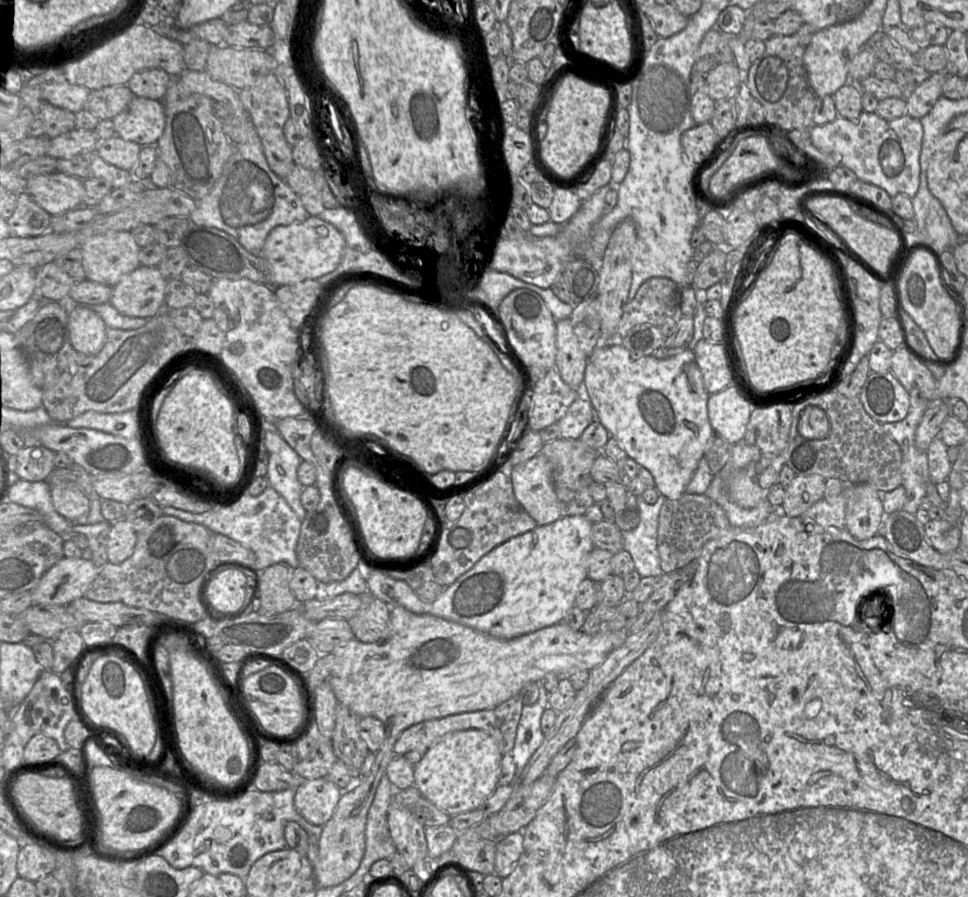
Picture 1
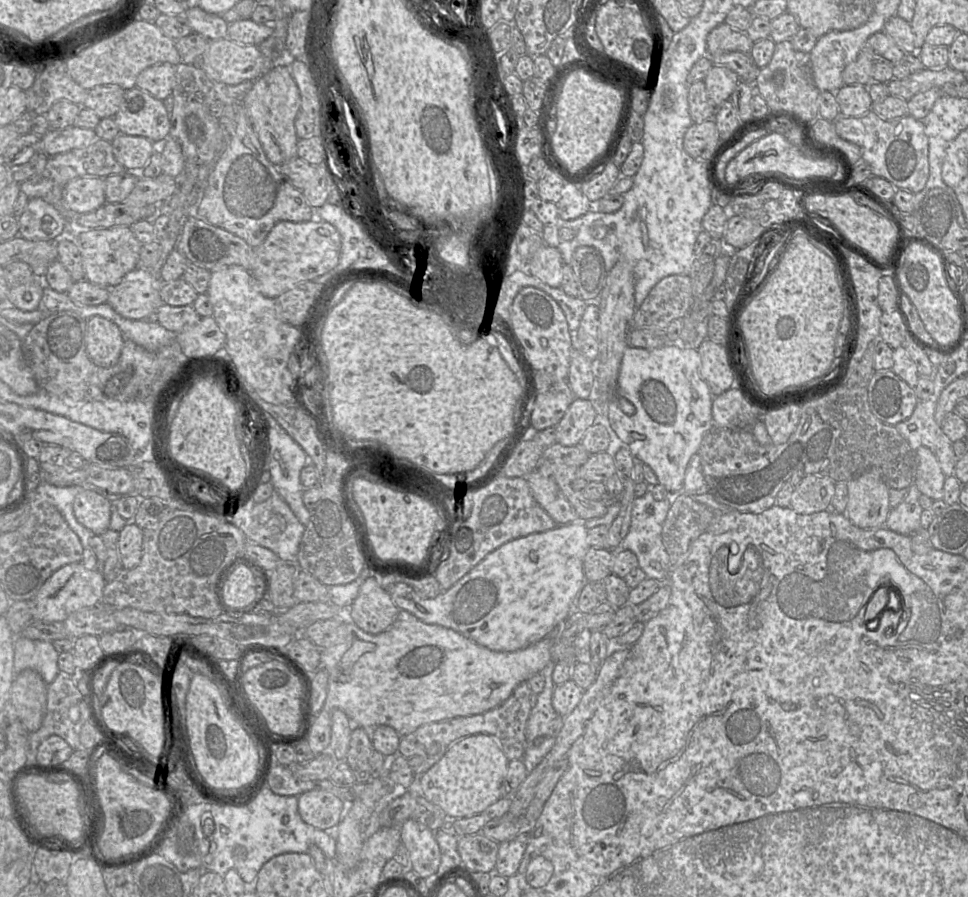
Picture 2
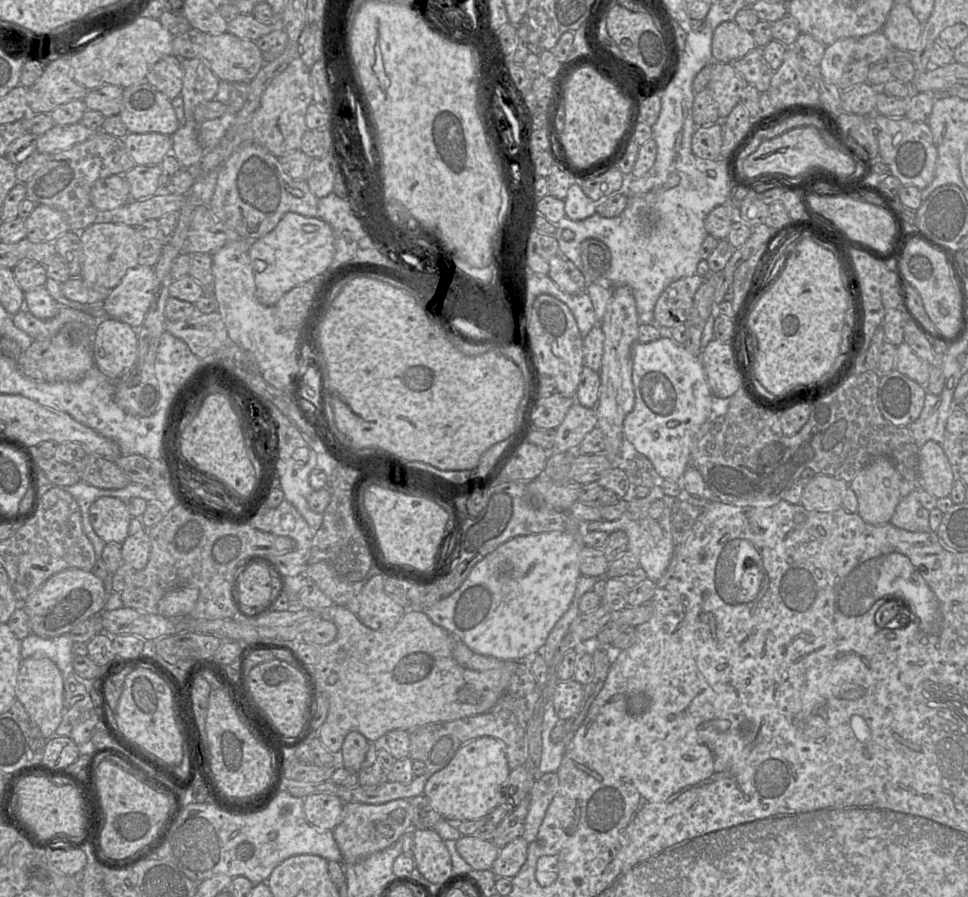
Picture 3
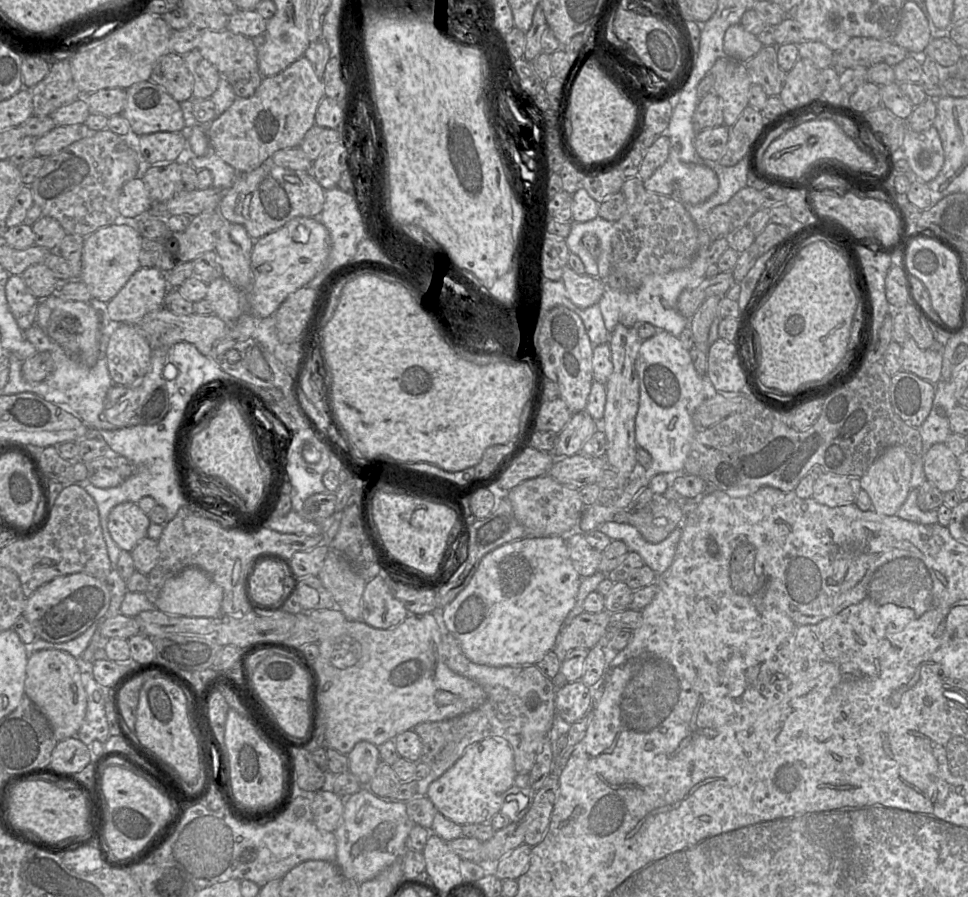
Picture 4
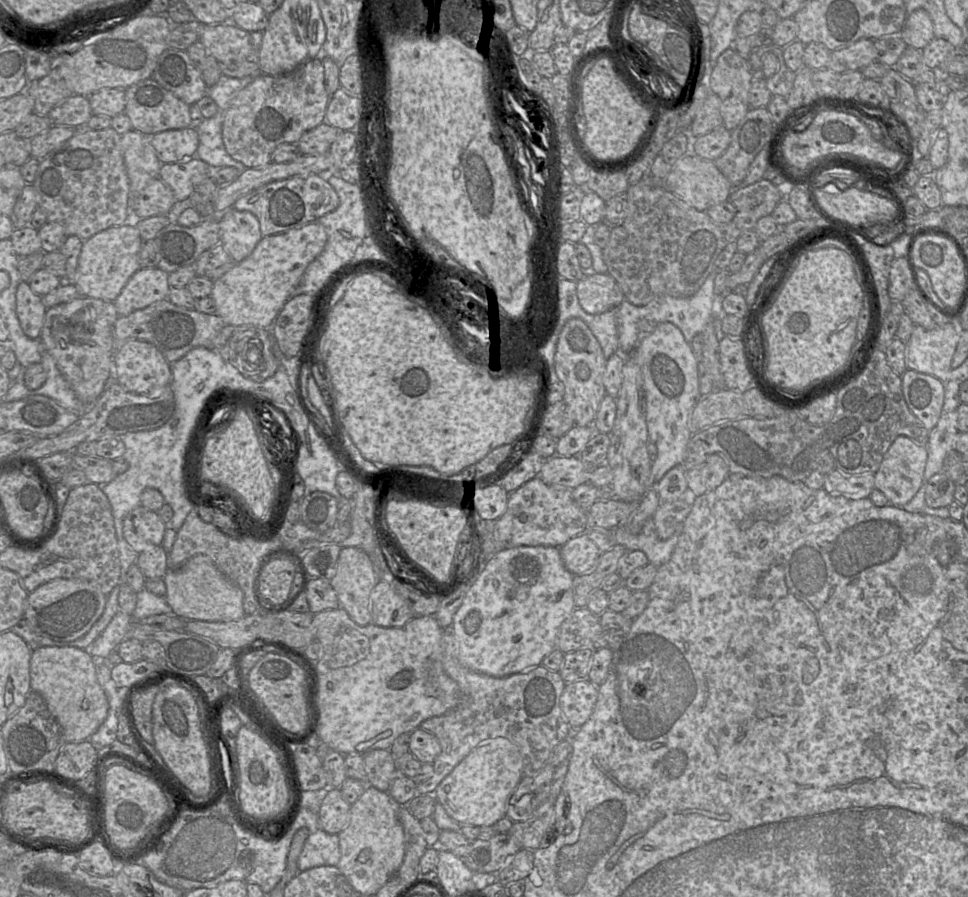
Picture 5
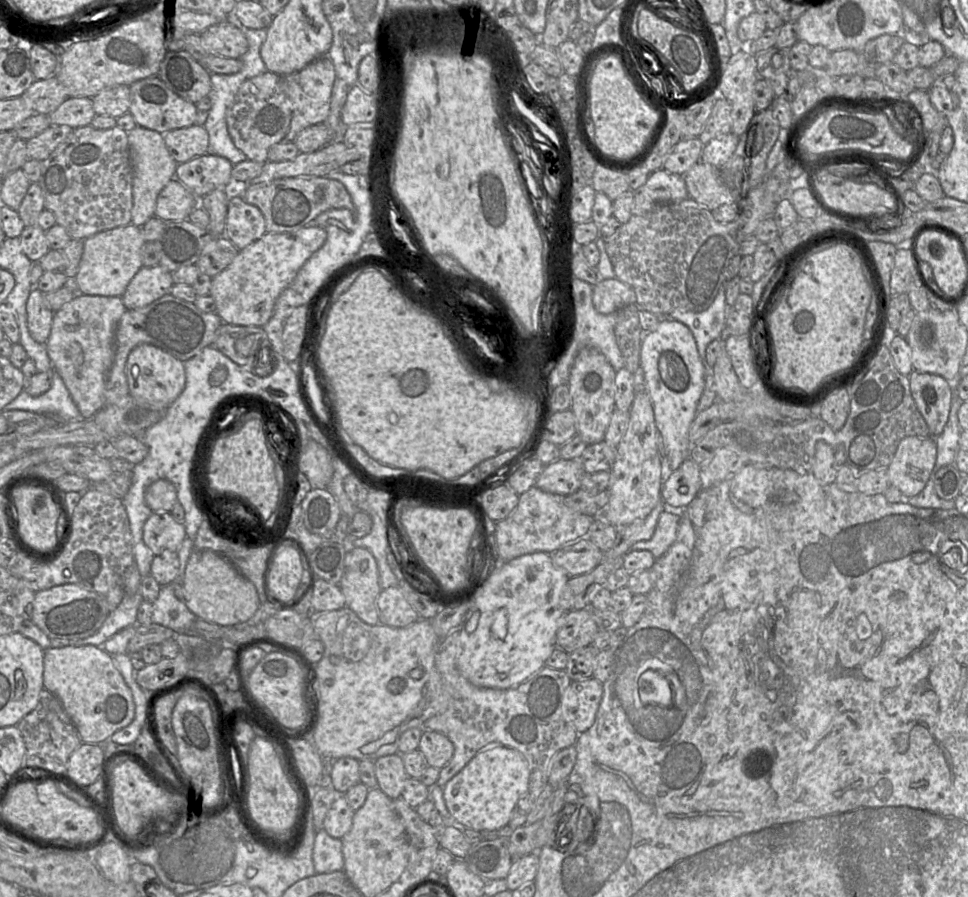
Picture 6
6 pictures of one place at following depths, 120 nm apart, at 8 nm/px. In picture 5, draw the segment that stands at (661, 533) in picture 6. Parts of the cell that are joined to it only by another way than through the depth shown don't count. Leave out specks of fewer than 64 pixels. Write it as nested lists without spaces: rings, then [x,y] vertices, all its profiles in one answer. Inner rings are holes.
[[[652,518],[645,521],[639,534],[630,534],[623,527],[617,527],[613,531],[617,544],[622,545],[627,551],[644,552],[649,563],[658,568],[670,560],[681,535],[682,527],[677,528],[667,540],[660,540],[657,537]]]

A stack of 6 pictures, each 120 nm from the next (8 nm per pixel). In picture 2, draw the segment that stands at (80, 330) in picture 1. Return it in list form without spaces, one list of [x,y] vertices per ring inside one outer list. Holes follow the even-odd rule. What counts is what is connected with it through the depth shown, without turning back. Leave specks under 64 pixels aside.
[[[92,316],[85,323],[85,348],[91,361],[100,367],[115,365],[125,342],[119,327],[102,316]]]

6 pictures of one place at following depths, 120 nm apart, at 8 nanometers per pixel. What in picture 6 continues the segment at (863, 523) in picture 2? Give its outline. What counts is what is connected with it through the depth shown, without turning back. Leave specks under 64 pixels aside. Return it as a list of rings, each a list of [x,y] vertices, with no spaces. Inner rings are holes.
[[[934,437],[903,438],[887,468],[890,486],[899,489],[906,497],[918,495],[931,477],[936,458]]]

